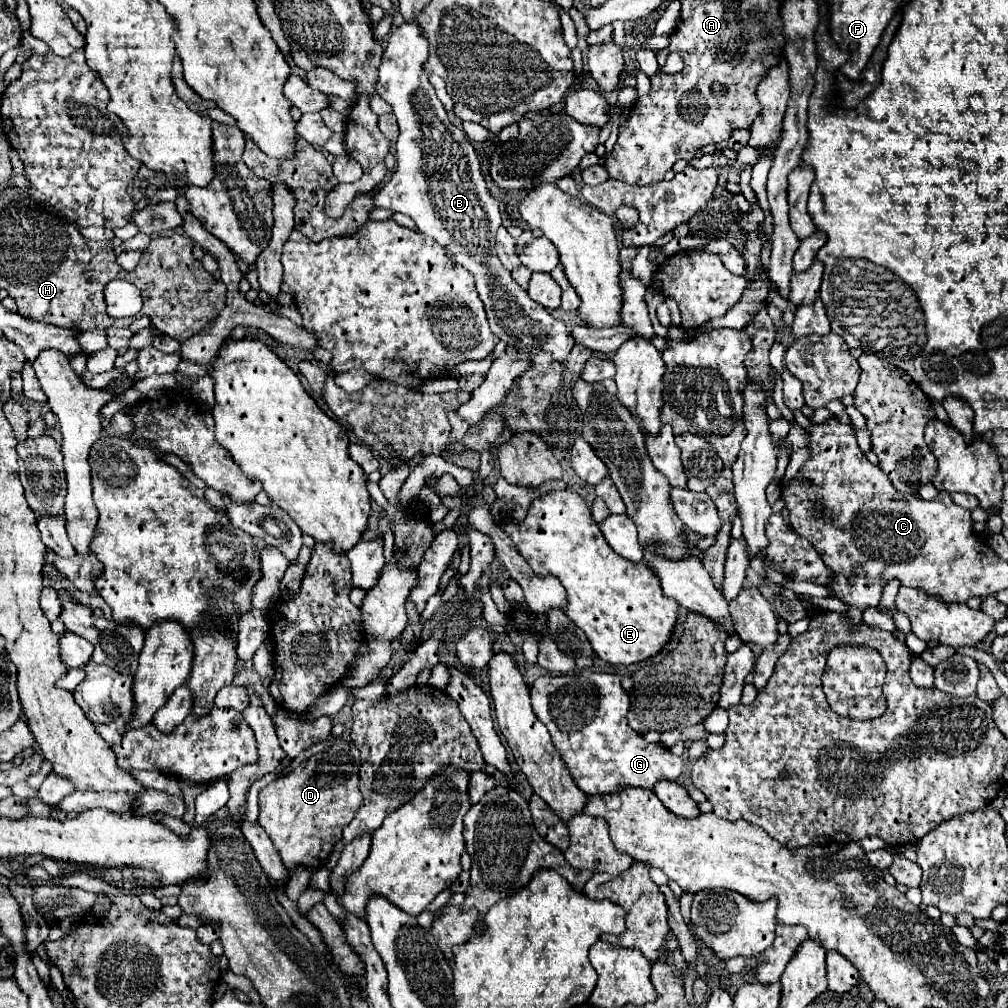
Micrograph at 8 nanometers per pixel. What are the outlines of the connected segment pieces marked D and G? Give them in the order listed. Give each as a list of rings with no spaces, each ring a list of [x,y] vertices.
[[[336,741],[326,753],[306,759],[292,773],[278,777],[260,789],[258,823],[272,839],[284,867],[292,871],[302,865],[318,869],[326,863],[334,843],[342,839],[342,829],[354,819],[362,795],[358,789],[360,751],[350,741]]]
[[[590,669],[576,671],[572,675],[550,677],[544,675],[530,685],[532,709],[536,717],[546,725],[552,735],[552,743],[566,761],[576,785],[586,795],[610,795],[622,791],[626,787],[642,787],[654,789],[658,781],[676,781],[682,771],[682,757],[672,757],[666,747],[660,743],[646,743],[636,731],[632,731],[626,723],[626,713],[630,707],[630,697],[620,685],[620,677],[612,673],[594,673]]]

